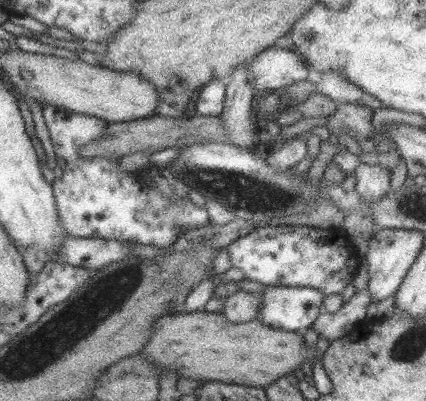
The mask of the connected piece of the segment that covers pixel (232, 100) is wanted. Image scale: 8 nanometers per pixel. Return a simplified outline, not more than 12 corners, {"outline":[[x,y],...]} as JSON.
{"outline":[[250,60],[226,80],[223,110],[225,142],[254,149],[256,124],[250,122],[255,92]]}

